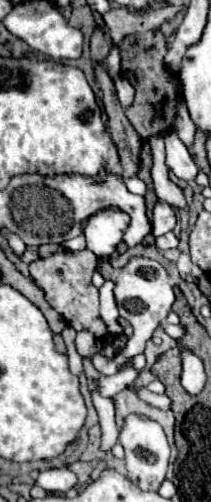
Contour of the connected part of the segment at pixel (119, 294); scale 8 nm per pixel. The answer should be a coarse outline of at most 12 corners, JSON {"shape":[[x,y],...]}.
{"shape":[[132,257],[114,277],[120,315],[134,335],[120,359],[94,355],[114,375],[144,351],[168,317],[174,289],[166,269]]}

